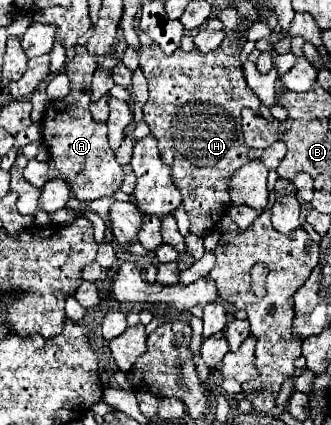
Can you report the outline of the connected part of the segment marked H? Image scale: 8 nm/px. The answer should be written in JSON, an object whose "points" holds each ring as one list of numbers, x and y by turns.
{"points":[[225,37,211,53,199,53,197,49,185,53,183,49,177,49,173,55,165,55,153,45,143,47,139,53,139,67,149,85,143,121,159,141,161,159,171,167,173,183,183,195,191,233,199,237,209,235,231,207,229,179,239,167,259,159,267,169,277,169,287,151,283,141,275,141,267,149,253,149,243,141,239,125,241,109,249,107,259,113,261,107,259,97,249,89,243,77,243,45,245,39]]}

